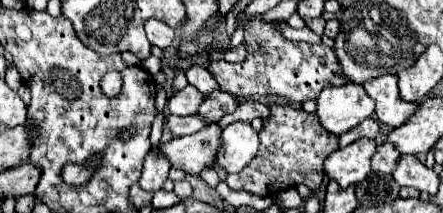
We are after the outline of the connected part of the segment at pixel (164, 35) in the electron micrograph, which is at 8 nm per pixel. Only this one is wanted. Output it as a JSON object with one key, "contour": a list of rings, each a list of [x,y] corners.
{"contour":[[[147,20],[145,22],[145,32],[147,32],[149,42],[159,46],[159,48],[167,48],[175,40],[175,30],[161,24],[159,20]]]}

